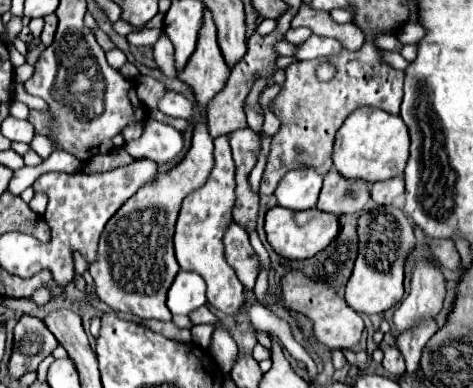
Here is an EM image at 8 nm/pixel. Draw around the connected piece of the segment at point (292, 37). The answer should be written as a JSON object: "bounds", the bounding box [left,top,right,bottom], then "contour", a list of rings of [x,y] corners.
{"bounds":[284,27,312,45],"contour":[[[306,27],[290,28],[284,39],[292,44],[299,45],[306,41],[311,34],[312,31]]]}

